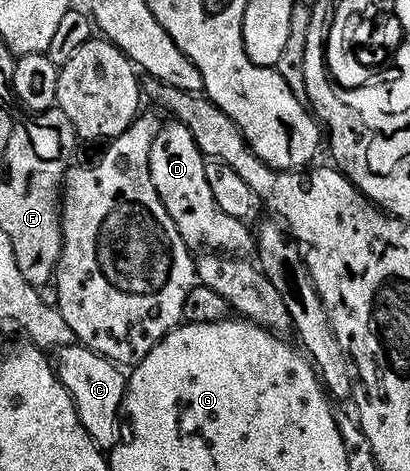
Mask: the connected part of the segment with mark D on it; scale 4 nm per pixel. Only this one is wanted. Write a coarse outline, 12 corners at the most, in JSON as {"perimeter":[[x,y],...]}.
{"perimeter":[[169,121],[151,181],[186,246],[248,256],[250,224],[219,209],[195,137]]}

